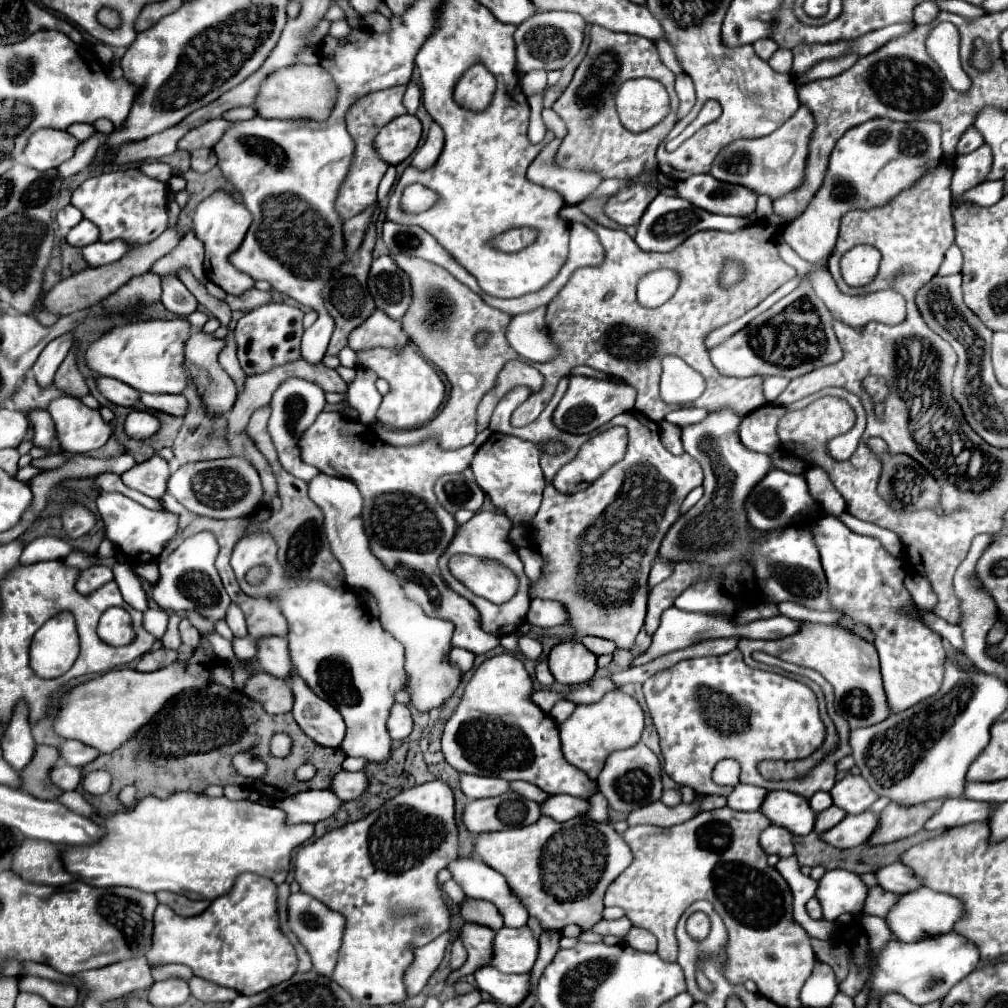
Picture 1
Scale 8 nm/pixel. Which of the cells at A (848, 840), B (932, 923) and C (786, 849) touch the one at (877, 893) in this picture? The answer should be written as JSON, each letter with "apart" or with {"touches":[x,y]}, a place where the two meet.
{"A":"apart","B":{"touches":[892,907]},"C":"apart"}

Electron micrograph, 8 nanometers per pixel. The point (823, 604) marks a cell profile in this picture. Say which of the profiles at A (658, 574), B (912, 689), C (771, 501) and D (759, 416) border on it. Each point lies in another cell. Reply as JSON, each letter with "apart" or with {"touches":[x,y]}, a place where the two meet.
{"A":{"touches":[666,561]},"B":{"touches":[823,570]},"C":{"touches":[747,498]},"D":{"touches":[744,445]}}

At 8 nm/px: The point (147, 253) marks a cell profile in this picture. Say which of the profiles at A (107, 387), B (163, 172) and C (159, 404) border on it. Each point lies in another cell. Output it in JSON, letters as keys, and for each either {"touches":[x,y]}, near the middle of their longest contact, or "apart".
{"A":"apart","B":"apart","C":"apart"}

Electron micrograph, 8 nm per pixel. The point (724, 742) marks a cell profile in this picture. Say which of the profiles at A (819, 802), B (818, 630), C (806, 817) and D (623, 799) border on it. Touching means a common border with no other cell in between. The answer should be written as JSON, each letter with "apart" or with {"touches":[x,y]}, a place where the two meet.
{"A":{"touches":[818,791]},"B":{"touches":[846,720]},"C":{"touches":[791,791]},"D":{"touches":[661,766]}}

